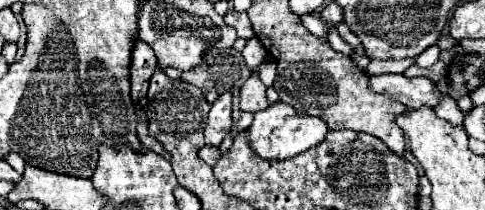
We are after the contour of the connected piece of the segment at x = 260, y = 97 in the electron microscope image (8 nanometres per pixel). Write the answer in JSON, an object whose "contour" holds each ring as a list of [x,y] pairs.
{"contour":[[[254,72],[244,82],[244,86],[240,88],[240,110],[244,110],[244,112],[260,112],[260,110],[266,110],[268,104],[270,102],[266,98],[266,86],[258,78],[258,74]]]}

